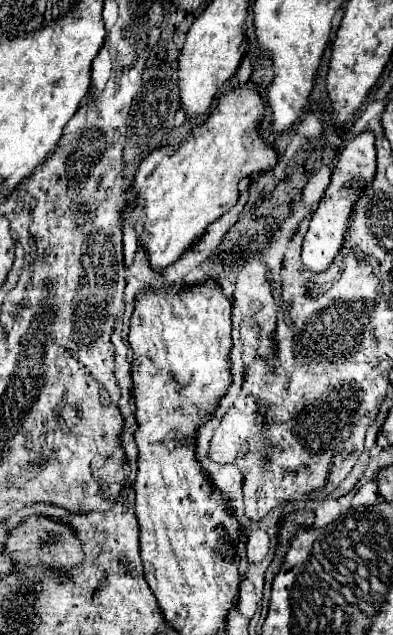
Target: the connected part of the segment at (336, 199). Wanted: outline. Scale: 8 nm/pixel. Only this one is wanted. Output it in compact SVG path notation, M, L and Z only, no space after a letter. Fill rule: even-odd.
M362 132L344 146L344 150L340 154L340 160L336 164L336 170L332 172L332 180L326 188L326 194L324 194L320 206L316 208L316 212L312 214L310 228L308 228L308 234L304 238L304 246L302 246L302 262L312 272L326 270L334 262L334 258L338 256L338 252L342 248L342 242L344 242L344 234L350 226L352 206L358 200L360 188L364 188L372 182L374 172L376 172L374 134L372 132Z

